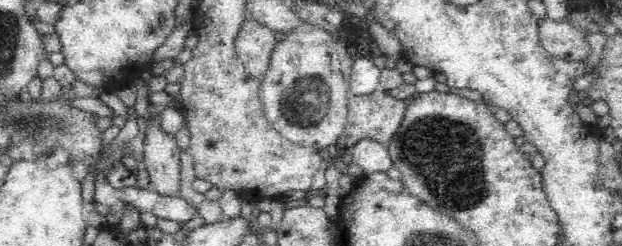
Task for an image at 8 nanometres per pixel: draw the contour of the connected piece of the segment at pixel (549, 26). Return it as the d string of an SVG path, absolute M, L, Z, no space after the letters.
M540 19L539 39L552 57L562 60L584 62L592 52L587 38L568 20Z

